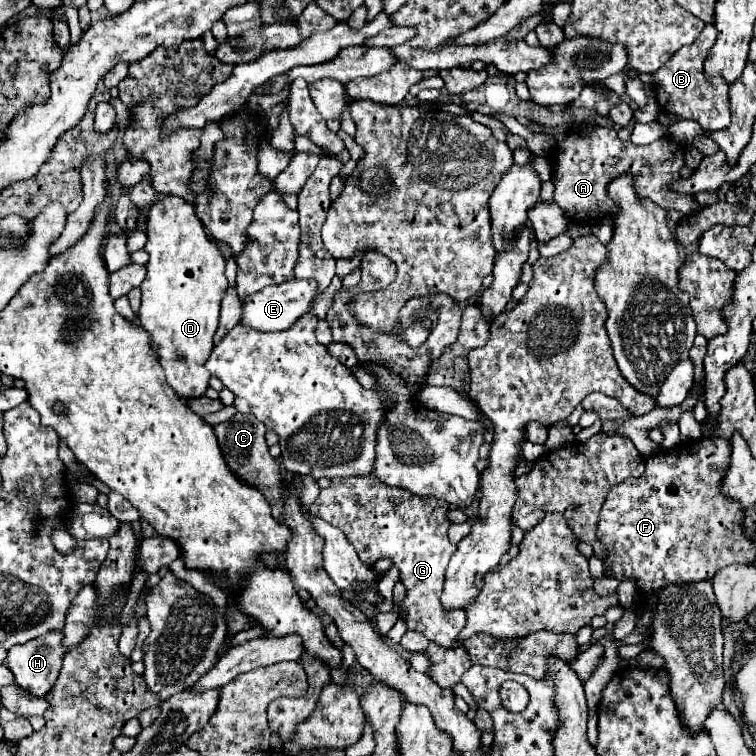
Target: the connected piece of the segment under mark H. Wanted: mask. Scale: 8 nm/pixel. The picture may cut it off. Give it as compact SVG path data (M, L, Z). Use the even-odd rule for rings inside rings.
M54 631L8 651L8 669L24 693L44 697L52 687L64 659L62 647L58 647L60 641L62 631Z

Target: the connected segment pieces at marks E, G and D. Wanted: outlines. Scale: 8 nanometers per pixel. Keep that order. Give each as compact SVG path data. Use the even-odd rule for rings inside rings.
M292 279L282 285L270 285L246 299L242 299L242 315L240 325L268 333L268 331L284 331L290 327L302 313L308 311L310 301L316 297L316 281Z
M374 475L332 479L332 485L322 489L310 507L314 517L346 533L362 563L374 565L378 559L390 559L400 569L400 583L406 587L406 597L398 603L398 617L406 621L408 629L424 633L426 639L442 647L456 643L466 623L462 609L444 609L440 605L444 573L456 551L448 539L448 527L452 525L448 511L448 503L442 503L442 499L418 499L398 487L386 487Z
M164 197L150 205L148 219L146 219L146 235L148 241L144 251L150 255L146 263L146 279L142 281L142 305L138 311L140 327L150 335L152 349L158 355L162 369L166 371L168 385L180 397L200 397L208 387L210 373L204 369L214 343L214 331L218 329L220 317L220 303L226 295L228 281L224 277L224 255L216 241L212 241L206 231L204 223L196 217L196 205L188 203L180 197Z

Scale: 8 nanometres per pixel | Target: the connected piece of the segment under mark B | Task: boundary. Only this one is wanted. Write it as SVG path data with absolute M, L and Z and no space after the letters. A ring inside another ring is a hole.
M710 23L702 29L698 39L690 47L682 47L674 59L668 59L662 69L652 73L652 87L662 111L676 115L678 119L692 119L702 125L704 131L718 131L730 125L730 107L728 107L728 83L724 77L706 79L704 61L708 51L716 41L716 27Z

